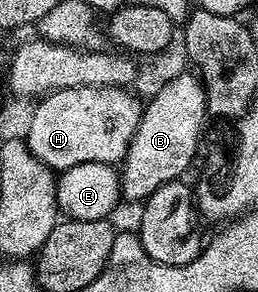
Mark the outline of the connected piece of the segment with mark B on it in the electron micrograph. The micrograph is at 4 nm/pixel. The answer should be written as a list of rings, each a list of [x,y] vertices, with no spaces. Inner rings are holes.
[[[182,72],[160,87],[145,102],[136,135],[132,137],[125,161],[121,162],[122,197],[142,203],[152,195],[152,191],[156,191],[156,187],[179,180],[182,172],[199,156],[200,142],[204,137],[202,124],[206,119],[205,87],[197,72]]]

